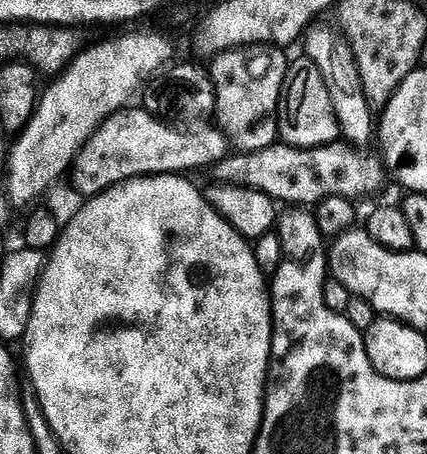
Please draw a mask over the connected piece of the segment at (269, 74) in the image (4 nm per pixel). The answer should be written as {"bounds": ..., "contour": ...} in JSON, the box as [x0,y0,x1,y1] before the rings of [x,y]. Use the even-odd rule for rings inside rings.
{"bounds":[209,46,289,154],"contour":[[[248,46],[241,50],[226,50],[210,63],[209,73],[217,96],[217,126],[236,151],[256,154],[276,145],[279,102],[283,99],[289,65],[289,58],[283,54],[286,53],[278,46]]]}

